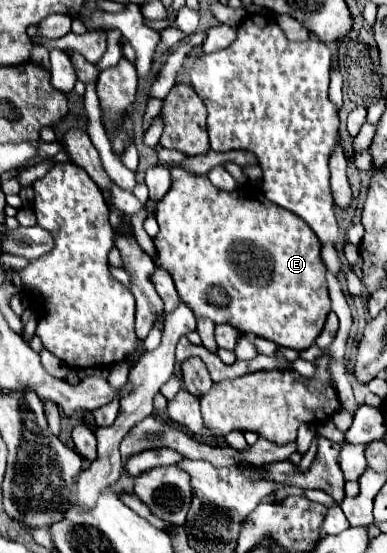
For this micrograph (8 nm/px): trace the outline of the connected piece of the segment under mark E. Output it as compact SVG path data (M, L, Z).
M180 166L170 168L170 174L172 186L154 212L160 230L152 238L156 248L152 260L170 272L180 300L192 306L196 318L208 318L214 324L226 322L244 334L254 334L298 352L312 346L332 308L326 266L320 258L320 240L308 224L296 214L268 202L256 186L224 192L214 188L206 176L196 176Z

